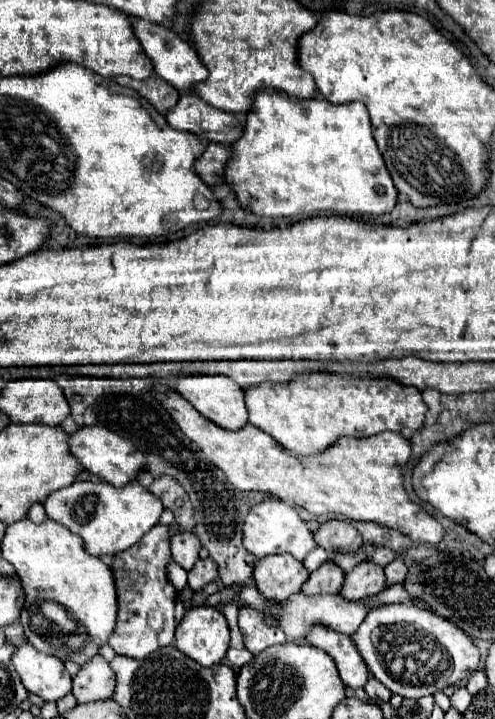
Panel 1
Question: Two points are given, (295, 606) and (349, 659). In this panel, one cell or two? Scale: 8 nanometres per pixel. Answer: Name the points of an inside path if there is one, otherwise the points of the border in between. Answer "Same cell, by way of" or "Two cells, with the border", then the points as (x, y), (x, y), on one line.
Two cells, with the border (301, 641), (307, 630), (312, 625), (315, 625), (315, 622), (322, 622), (324, 625), (330, 626), (330, 629), (350, 636)

